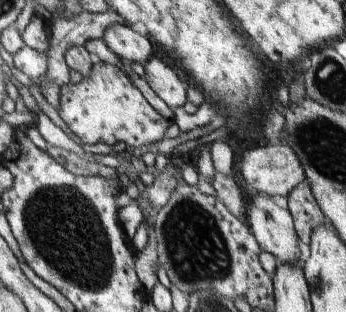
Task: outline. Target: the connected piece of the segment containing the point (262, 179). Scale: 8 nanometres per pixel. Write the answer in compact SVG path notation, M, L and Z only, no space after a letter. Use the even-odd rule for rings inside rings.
M271 144L250 147L242 155L240 162L240 174L247 184L247 188L256 189L258 193L268 196L288 196L289 192L305 178L301 162L296 153L288 145Z

